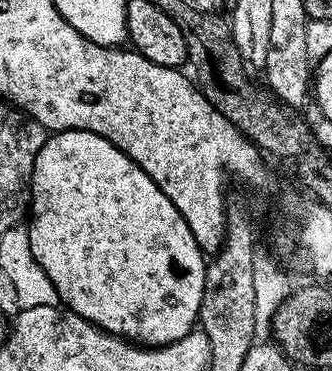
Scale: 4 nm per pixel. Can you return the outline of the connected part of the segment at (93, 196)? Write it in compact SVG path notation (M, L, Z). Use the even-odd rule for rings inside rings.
M60 130L52 133L41 152L37 152L29 187L29 244L37 264L41 264L59 294L60 303L75 314L80 314L85 321L92 322L100 330L106 330L108 334L118 334L120 338L126 338L132 343L154 348L181 340L196 329L205 288L207 262L193 232L189 232L189 224L185 224L181 212L177 212L177 208L161 192L161 188L136 162L92 130Z

